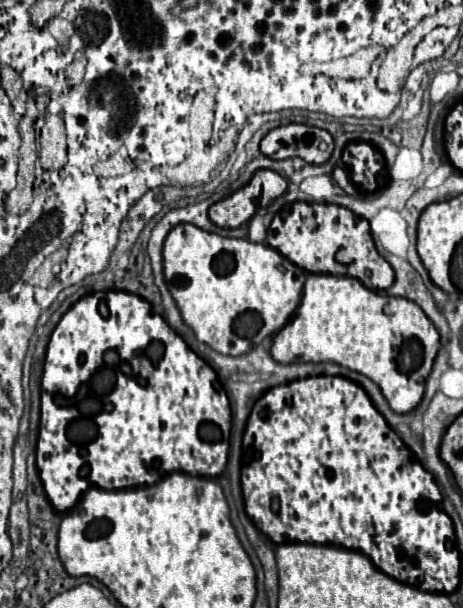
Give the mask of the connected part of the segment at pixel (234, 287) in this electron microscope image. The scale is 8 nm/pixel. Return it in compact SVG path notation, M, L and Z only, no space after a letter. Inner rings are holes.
M181 223L173 227L165 239L163 249L165 281L183 321L195 331L201 343L207 343L223 355L243 355L257 347L265 337L275 335L285 321L295 313L301 301L301 289L305 285L305 271L291 263L287 257L279 255L267 243L251 243L247 239L231 239L215 233L207 233L195 225Z

